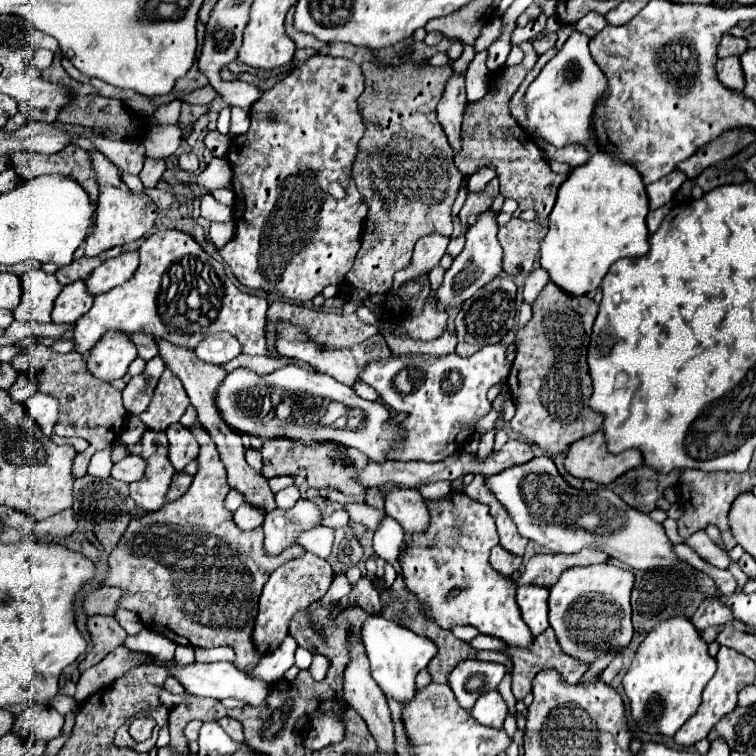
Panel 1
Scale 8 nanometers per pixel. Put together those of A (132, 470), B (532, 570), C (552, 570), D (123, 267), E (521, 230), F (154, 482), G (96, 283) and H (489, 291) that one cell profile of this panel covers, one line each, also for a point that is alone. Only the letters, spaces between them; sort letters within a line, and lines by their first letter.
A
B C
D G
E
F
H

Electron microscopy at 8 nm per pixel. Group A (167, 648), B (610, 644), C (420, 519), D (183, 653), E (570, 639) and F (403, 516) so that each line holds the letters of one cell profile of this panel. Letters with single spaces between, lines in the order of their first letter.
A
B E
C F
D

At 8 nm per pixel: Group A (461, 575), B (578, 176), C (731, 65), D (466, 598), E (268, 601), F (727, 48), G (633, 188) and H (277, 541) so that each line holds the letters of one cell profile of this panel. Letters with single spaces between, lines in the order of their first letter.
A D
B G
C
E
F
H

